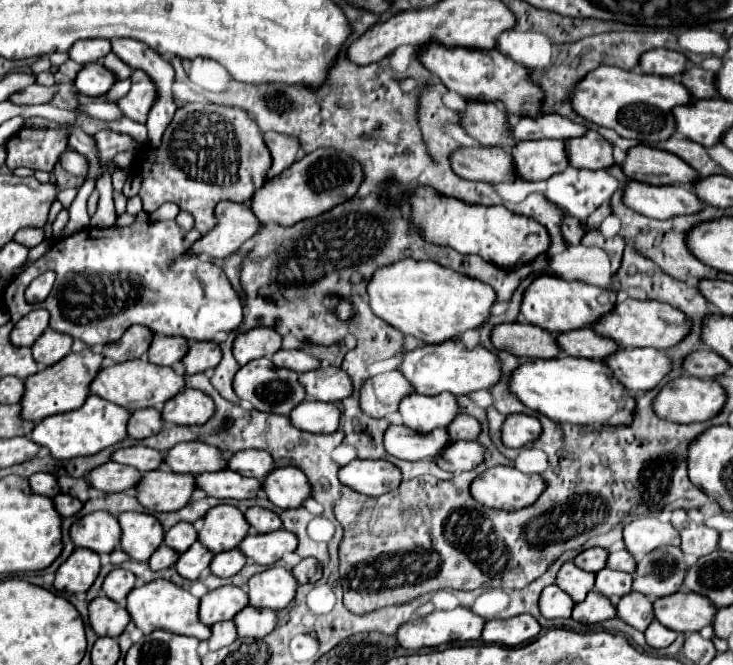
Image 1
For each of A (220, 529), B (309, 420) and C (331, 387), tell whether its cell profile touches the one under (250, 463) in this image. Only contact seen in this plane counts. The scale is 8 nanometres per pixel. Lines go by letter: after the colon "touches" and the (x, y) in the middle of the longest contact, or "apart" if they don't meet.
A: apart
B: apart
C: apart

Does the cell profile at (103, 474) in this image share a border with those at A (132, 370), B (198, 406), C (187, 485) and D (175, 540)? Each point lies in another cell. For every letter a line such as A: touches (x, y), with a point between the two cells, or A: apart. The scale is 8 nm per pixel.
A: apart
B: apart
C: touches (139, 481)
D: apart

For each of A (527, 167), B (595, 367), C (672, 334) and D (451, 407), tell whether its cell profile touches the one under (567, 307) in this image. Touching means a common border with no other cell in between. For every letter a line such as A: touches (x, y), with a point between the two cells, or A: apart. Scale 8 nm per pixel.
A: apart
B: apart
C: touches (602, 315)
D: apart

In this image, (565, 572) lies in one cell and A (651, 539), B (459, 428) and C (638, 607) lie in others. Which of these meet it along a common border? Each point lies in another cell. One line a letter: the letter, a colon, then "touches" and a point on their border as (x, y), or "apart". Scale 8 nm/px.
A: apart
B: apart
C: apart

